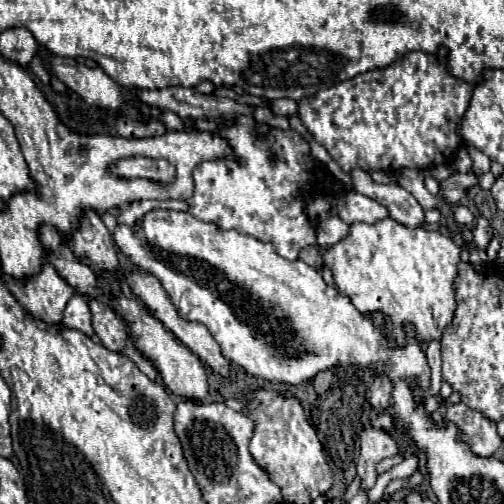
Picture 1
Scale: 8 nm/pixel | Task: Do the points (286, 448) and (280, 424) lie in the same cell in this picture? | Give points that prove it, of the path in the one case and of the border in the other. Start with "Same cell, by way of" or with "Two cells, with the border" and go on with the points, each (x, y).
Same cell, by way of (284, 448)

